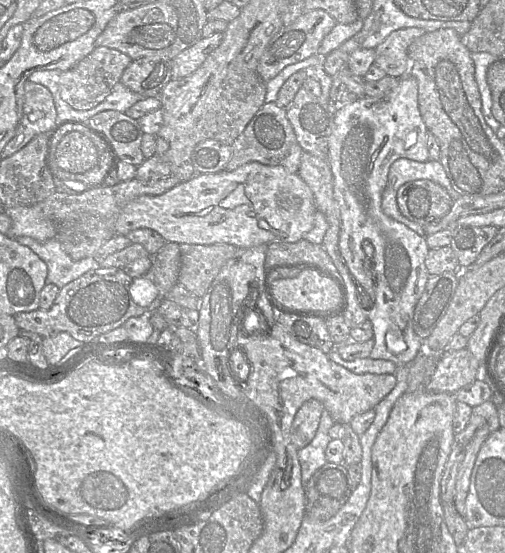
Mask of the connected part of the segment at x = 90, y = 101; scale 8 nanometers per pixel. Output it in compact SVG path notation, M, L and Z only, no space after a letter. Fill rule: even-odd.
M96 46L73 68L61 73L59 88L63 100L76 110L85 111L94 108L111 93L131 61L132 59L128 55L116 49Z

